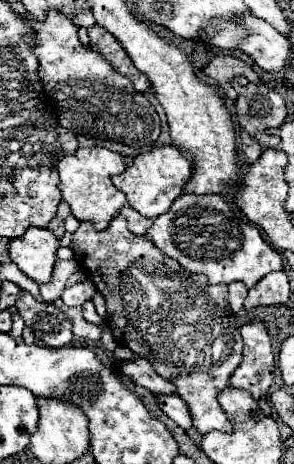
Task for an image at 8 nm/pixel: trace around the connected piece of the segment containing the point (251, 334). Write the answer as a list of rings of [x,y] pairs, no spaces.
[[[252,320],[240,328],[242,340],[244,340],[244,352],[242,362],[232,374],[230,386],[244,388],[252,392],[254,400],[260,404],[260,408],[270,414],[268,406],[268,390],[274,380],[274,352],[272,352],[272,340],[268,336],[268,330],[260,320]]]

